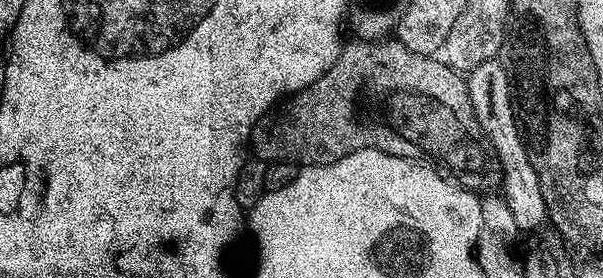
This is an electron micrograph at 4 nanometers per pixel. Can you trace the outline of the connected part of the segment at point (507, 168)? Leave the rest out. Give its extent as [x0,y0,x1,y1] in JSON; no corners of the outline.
[467,59,547,232]

